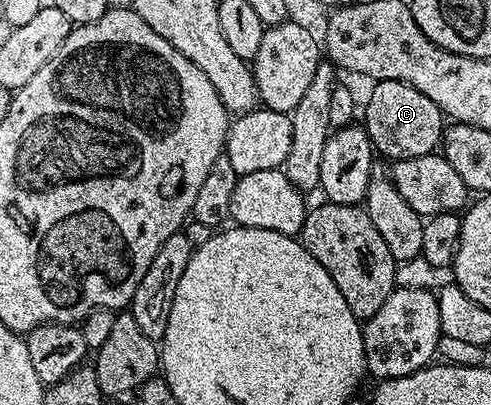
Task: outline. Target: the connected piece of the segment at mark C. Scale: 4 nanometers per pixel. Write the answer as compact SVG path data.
M379 80L372 93L372 98L364 108L366 120L364 127L374 145L375 153L391 156L391 161L416 158L428 155L442 143L444 135L444 117L442 111L427 98L420 94L412 85L395 80Z

